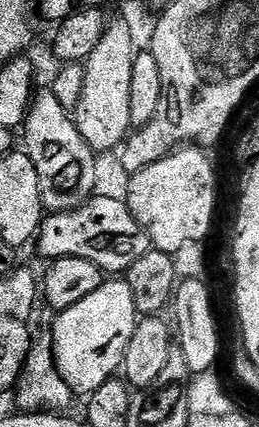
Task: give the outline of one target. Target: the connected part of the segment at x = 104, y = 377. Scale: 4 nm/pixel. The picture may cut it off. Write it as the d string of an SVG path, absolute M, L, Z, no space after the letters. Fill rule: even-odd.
M110 278L99 285L95 293L83 297L83 301L71 305L56 318L51 338L59 377L67 381L74 396L91 396L99 385L114 378L125 362L127 345L139 322L135 297L131 297L131 285L124 278Z

